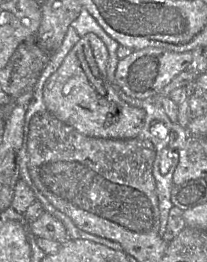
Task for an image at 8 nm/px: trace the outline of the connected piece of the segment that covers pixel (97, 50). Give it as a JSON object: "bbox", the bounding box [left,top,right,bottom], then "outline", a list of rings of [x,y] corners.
{"bbox":[44,33,145,140],"outline":[[[93,33],[81,37],[46,81],[44,104],[58,120],[85,136],[115,140],[136,138],[143,128],[145,111],[120,98],[117,86],[107,78],[107,63],[108,51],[100,38]]]}

